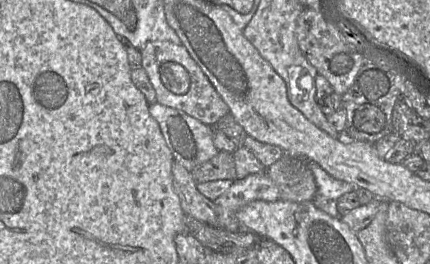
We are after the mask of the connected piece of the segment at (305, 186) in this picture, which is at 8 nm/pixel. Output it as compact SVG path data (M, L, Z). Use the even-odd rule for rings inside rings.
M290 155L282 156L266 170L279 191L281 200L291 202L312 201L317 186L305 160Z

